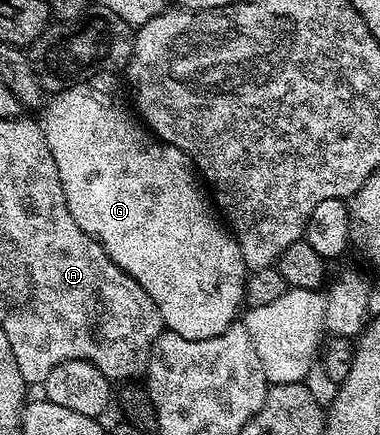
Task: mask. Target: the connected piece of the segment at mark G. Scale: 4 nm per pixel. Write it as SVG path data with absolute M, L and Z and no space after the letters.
M99 74L76 82L65 88L63 92L53 93L45 101L44 111L41 113L43 116L40 117L42 133L48 142L48 150L52 150L52 158L56 162L56 170L60 174L60 186L64 186L64 198L68 202L68 210L72 214L72 218L76 218L76 226L80 226L80 230L84 230L84 234L88 234L93 240L100 242L100 246L106 251L108 258L112 262L116 262L116 266L120 266L120 270L124 270L129 276L136 278L136 282L140 282L140 286L144 286L148 298L152 298L152 302L156 302L162 323L169 331L180 334L189 340L216 338L220 334L224 334L224 330L228 330L231 324L239 319L244 308L248 269L240 254L238 240L224 223L223 217L216 211L211 197L210 200L206 197L207 189L190 157L176 146L165 144L146 127L145 123L136 115L135 109L128 103L124 92L124 97L122 97L122 92L118 89L118 80L119 77L114 74Z

